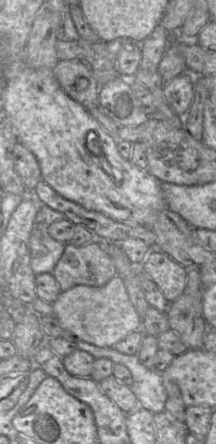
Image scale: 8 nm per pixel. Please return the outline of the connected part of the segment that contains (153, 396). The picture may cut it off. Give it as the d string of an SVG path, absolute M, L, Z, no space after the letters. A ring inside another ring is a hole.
M76 340L78 349L95 359L107 358L113 363L124 365L132 375L131 390L138 399L139 406L153 414L165 411L168 395L163 386L161 373L145 367L137 355L126 355L110 348L102 348L82 340Z

